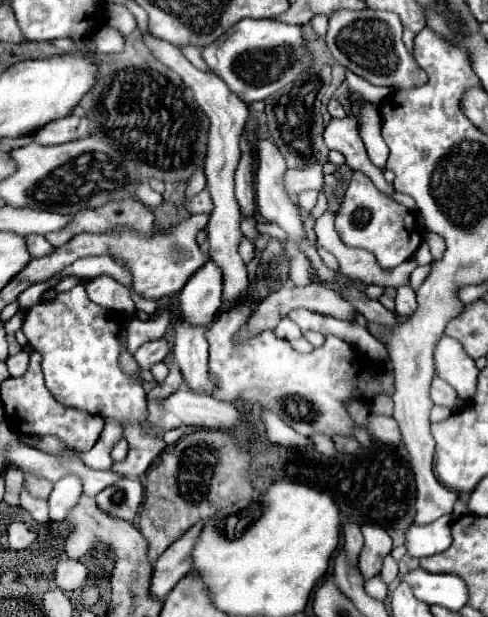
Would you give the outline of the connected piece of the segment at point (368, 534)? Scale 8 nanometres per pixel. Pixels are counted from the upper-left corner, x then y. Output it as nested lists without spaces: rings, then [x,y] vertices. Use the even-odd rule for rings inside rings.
[[[364,524],[362,526],[364,534],[364,550],[360,554],[360,572],[364,580],[370,580],[380,574],[382,562],[392,550],[392,538],[382,526],[376,524]]]

